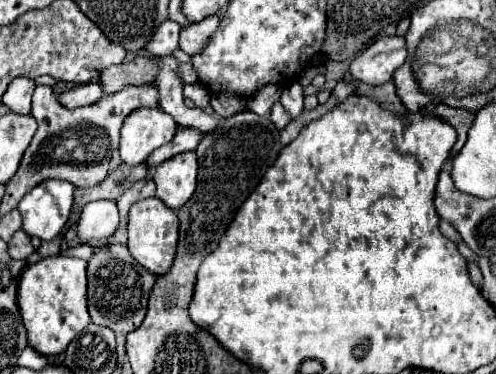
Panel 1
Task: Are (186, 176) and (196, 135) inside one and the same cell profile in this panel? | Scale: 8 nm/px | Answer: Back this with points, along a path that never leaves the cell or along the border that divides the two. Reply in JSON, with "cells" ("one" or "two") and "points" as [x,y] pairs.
{"cells":"two","points":[[151,169],[173,158],[176,154],[196,151]]}

